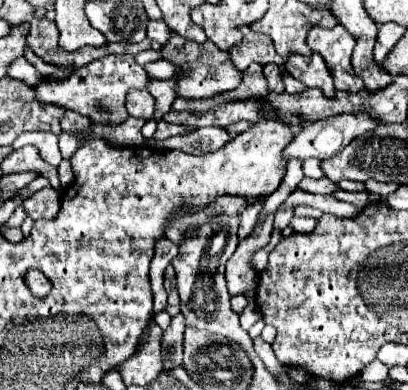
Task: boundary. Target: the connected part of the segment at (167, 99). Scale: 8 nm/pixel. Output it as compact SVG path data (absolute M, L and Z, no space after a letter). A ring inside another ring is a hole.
M150 80L148 84L148 92L154 96L156 100L156 106L154 106L154 120L160 122L162 116L166 112L170 112L170 106L176 98L176 92L174 92L174 82L172 80L166 80L166 82L160 82L160 80Z

